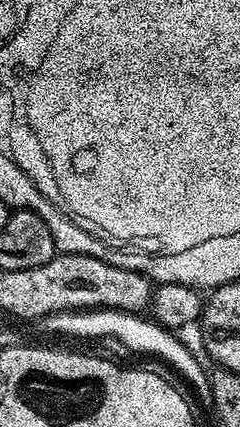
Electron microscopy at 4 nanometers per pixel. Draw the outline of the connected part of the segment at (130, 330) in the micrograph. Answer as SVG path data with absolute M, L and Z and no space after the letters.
M92 309L80 312L56 313L50 317L49 322L52 328L59 334L79 338L98 338L98 340L115 337L123 346L127 348L128 353L149 354L157 356L170 366L177 370L194 388L198 398L205 406L211 403L211 384L206 374L203 372L200 364L189 352L188 348L174 336L172 331L166 329L163 325L156 324L152 319L143 319L142 315L130 312L121 312L115 309Z

